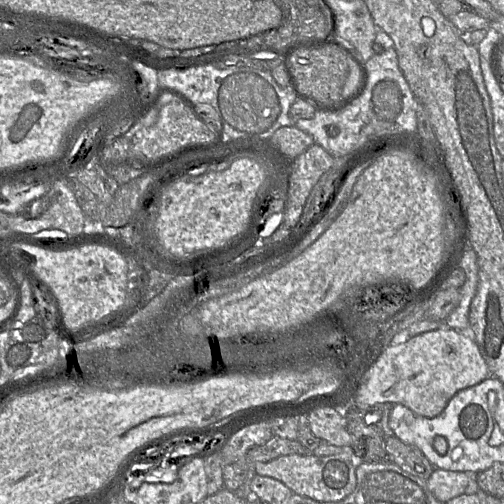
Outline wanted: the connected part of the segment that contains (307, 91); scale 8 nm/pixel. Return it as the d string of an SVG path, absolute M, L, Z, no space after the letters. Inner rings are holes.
M334 45L320 48L298 49L288 59L288 68L299 92L311 98L322 110L333 110L342 101L342 85L347 76L348 56Z

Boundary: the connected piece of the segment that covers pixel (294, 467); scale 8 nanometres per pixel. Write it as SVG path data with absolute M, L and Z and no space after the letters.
M290 454L268 462L255 463L255 474L283 482L295 494L321 502L339 502L351 495L357 485L356 469L363 463L356 454L329 456Z

